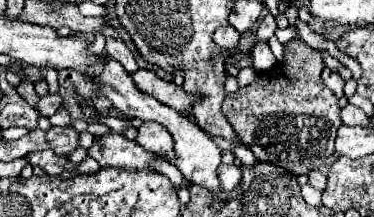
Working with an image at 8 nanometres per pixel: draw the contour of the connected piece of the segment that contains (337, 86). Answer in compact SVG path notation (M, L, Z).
M323 67L321 77L323 77L325 85L327 85L327 87L329 87L329 89L337 95L337 97L343 97L343 87L345 87L345 81L343 81L343 77L341 77L339 73L331 71L329 67Z

